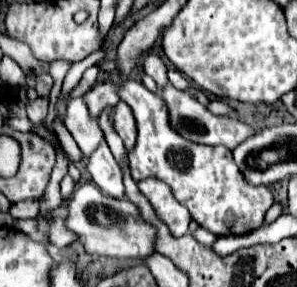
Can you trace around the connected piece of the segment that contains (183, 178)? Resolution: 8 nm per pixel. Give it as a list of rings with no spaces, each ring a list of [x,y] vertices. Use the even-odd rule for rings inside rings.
[[[116,71],[108,73],[106,81],[118,87],[118,97],[132,107],[136,117],[138,139],[134,149],[128,153],[130,173],[136,181],[156,177],[168,183],[174,191],[174,197],[190,211],[190,217],[216,237],[244,235],[262,225],[266,211],[274,203],[274,197],[268,187],[252,187],[244,181],[230,149],[196,145],[184,137],[178,137],[168,123],[168,109],[160,95],[148,91],[140,81],[124,77]]]

